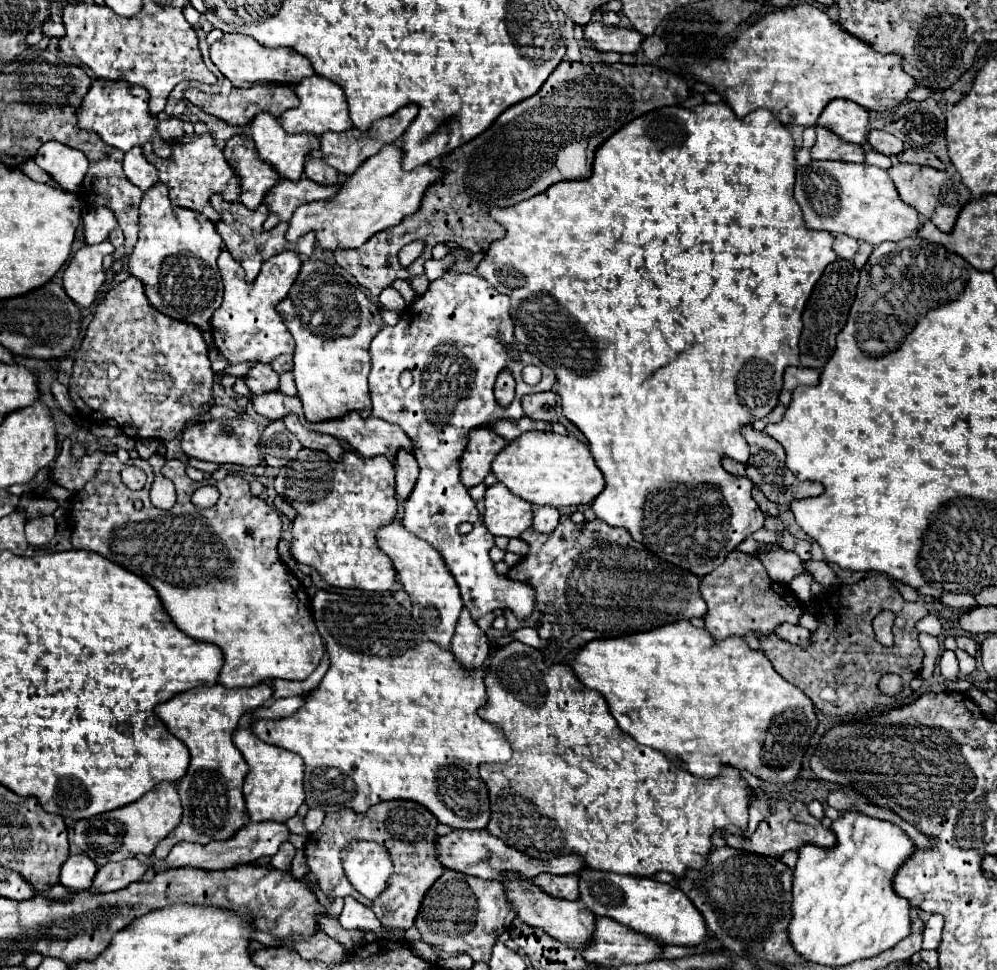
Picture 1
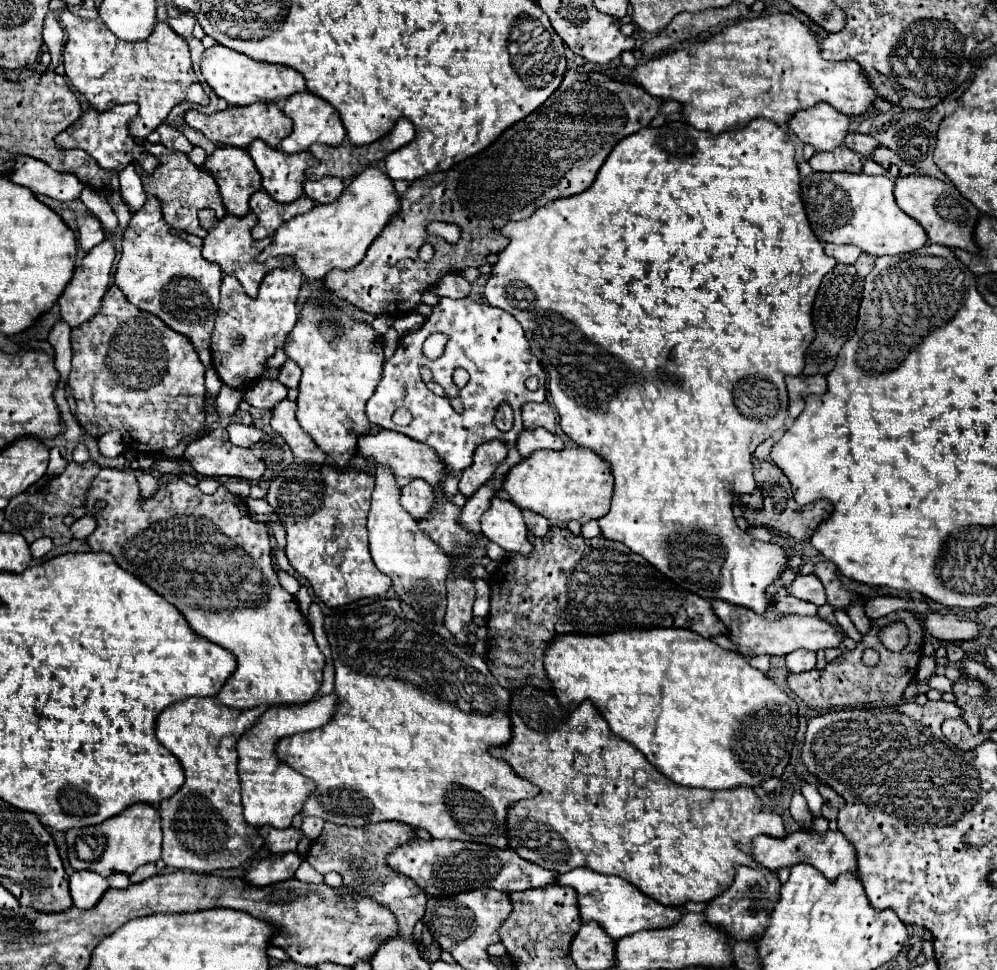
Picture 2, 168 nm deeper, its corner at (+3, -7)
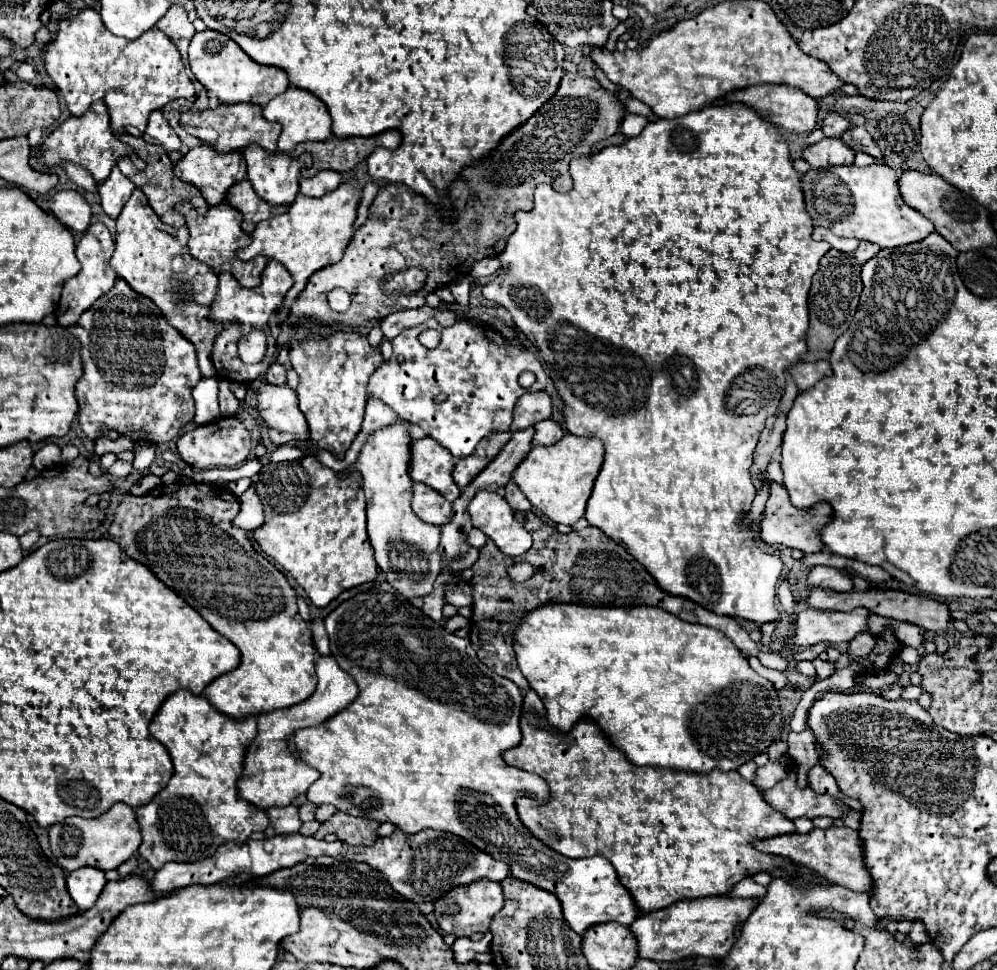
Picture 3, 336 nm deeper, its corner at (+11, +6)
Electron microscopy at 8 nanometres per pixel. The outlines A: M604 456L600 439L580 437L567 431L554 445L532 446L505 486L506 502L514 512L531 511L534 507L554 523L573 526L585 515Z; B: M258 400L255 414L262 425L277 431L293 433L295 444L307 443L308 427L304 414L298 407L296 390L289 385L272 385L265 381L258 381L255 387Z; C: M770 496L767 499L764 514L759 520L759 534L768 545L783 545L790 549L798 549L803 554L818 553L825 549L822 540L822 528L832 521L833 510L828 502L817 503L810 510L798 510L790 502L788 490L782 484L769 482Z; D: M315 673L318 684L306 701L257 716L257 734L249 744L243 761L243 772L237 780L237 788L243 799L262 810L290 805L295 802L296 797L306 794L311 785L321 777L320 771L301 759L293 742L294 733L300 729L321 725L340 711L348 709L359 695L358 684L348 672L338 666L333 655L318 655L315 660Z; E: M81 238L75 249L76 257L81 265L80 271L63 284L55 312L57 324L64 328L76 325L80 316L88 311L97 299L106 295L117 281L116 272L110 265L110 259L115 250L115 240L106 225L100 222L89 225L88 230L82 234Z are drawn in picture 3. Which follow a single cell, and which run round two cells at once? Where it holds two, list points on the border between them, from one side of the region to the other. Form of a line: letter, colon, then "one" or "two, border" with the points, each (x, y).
A: two, border (511, 480), (514, 481), (515, 485), (533, 506)
B: one
C: one
D: one
E: one

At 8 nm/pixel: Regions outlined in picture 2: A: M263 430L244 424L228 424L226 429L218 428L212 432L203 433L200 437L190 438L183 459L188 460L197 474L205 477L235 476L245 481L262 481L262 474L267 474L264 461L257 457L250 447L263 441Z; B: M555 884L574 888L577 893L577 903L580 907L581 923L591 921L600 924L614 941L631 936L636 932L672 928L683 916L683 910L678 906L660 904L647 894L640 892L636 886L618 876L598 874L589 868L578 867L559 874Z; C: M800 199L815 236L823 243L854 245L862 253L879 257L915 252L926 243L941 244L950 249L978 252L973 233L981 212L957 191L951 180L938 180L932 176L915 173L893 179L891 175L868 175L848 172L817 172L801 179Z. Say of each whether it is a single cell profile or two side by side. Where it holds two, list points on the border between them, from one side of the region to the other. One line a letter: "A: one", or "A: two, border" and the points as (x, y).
A: two, border (225, 429), (228, 436), (235, 443), (249, 447)
B: one
C: two, border (895, 179), (893, 186), (895, 203), (921, 225), (929, 242)

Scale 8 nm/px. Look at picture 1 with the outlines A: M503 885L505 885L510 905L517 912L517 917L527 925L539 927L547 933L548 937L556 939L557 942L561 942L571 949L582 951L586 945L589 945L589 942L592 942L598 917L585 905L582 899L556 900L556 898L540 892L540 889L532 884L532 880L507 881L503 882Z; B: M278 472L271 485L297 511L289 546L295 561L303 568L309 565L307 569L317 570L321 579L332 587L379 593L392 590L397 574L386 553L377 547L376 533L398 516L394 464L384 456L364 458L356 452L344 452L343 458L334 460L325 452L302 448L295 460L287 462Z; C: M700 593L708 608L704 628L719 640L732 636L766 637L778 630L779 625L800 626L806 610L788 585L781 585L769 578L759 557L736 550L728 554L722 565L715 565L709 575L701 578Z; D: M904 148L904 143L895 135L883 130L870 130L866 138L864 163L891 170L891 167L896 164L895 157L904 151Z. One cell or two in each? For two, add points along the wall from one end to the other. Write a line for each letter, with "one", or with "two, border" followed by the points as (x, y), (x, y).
A: one
B: one
C: one
D: two, border (866, 147), (880, 152), (894, 158)

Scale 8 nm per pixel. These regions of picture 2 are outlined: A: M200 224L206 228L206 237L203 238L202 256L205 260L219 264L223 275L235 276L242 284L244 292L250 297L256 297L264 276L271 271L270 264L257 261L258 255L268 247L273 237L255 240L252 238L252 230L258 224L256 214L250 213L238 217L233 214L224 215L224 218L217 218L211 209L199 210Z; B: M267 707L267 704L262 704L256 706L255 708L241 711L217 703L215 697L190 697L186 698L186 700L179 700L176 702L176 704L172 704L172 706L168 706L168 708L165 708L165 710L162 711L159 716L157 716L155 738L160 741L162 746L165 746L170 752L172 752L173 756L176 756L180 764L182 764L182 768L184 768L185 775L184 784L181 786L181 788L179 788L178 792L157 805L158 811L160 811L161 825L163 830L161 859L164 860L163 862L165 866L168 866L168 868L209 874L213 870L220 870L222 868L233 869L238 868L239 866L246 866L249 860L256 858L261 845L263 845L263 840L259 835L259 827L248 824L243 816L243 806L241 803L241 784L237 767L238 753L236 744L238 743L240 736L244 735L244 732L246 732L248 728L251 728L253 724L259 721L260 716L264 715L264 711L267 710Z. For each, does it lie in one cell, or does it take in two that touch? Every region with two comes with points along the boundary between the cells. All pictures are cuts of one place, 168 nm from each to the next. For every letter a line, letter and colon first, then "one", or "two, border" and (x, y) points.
A: one
B: one

